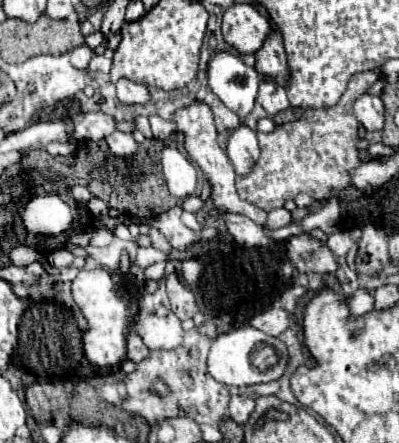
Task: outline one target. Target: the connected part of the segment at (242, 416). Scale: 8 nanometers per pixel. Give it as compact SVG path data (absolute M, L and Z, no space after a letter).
M235 395L231 397L231 403L229 403L229 411L231 411L231 419L239 425L243 425L249 415L253 413L255 409L255 401L251 397L241 397L241 395Z

